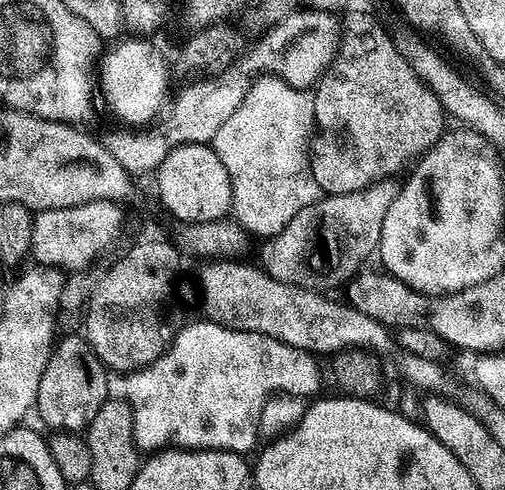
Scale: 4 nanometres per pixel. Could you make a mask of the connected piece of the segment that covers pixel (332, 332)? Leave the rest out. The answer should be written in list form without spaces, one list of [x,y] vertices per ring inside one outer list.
[[[211,259],[199,273],[199,293],[203,296],[202,316],[209,321],[216,321],[226,329],[240,329],[246,333],[269,335],[281,343],[289,343],[289,347],[304,349],[306,353],[316,355],[334,355],[345,349],[365,349],[380,351],[391,345],[392,334],[381,323],[369,319],[369,315],[361,315],[361,311],[352,308],[342,300],[334,301],[334,296],[324,295],[314,289],[293,287],[289,283],[281,283],[273,279],[256,264],[245,265],[235,259]]]

